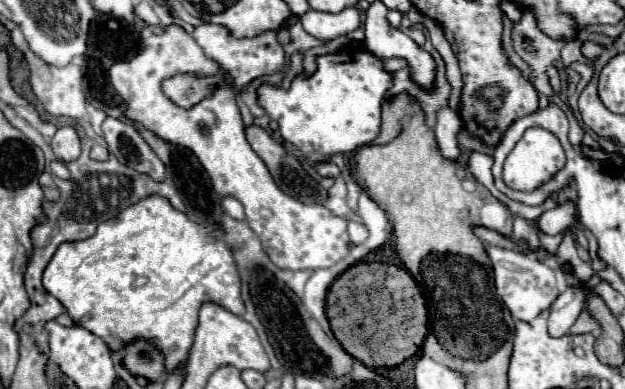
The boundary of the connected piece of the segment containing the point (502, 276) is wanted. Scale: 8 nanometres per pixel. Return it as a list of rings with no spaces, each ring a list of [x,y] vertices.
[[[484,245],[486,253],[490,257],[492,269],[494,269],[494,287],[496,295],[504,301],[504,305],[510,309],[514,319],[532,323],[544,309],[550,309],[550,305],[558,297],[558,287],[556,287],[556,273],[542,261],[518,255],[508,249]]]

